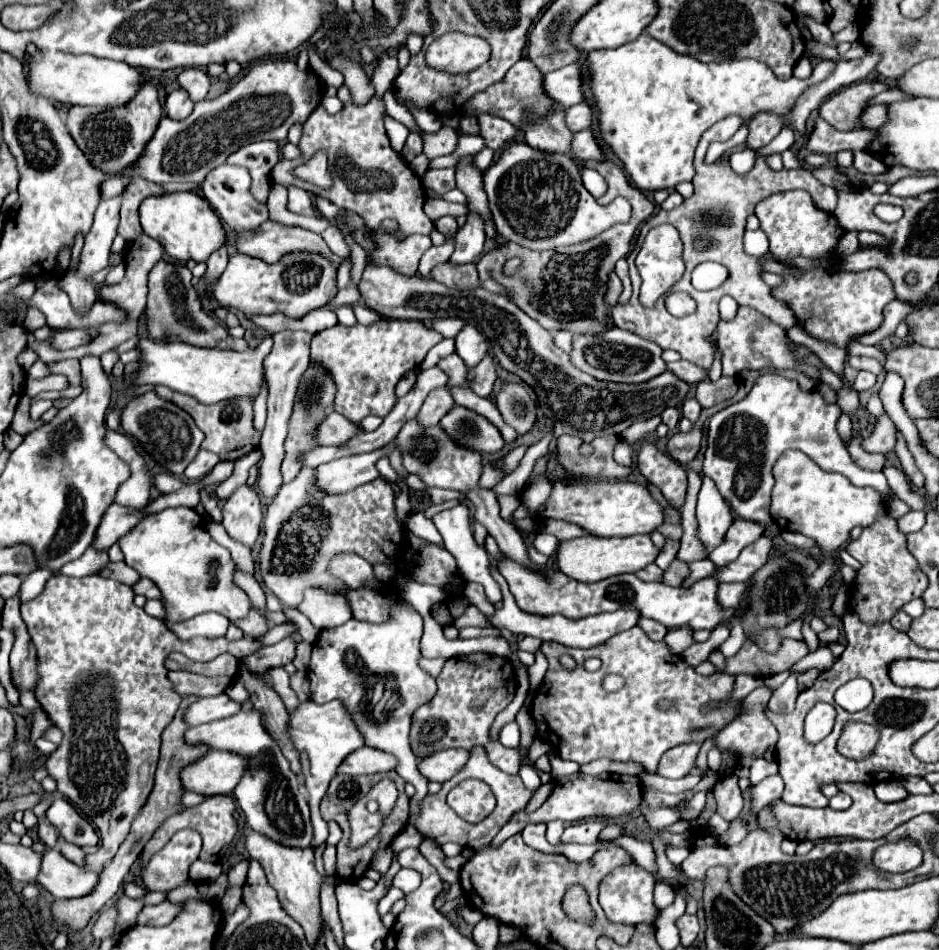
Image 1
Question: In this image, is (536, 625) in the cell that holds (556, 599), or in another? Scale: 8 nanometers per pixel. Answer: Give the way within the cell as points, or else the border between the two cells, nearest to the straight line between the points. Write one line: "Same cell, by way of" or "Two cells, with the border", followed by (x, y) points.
Two cells, with the border (518, 604), (519, 608), (522, 608), (525, 612), (539, 613), (541, 616), (559, 613), (576, 619)

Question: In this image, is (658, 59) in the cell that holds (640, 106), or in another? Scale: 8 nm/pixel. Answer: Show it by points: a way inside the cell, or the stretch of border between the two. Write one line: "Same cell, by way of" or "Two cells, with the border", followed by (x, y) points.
Same cell, by way of (646, 79)

